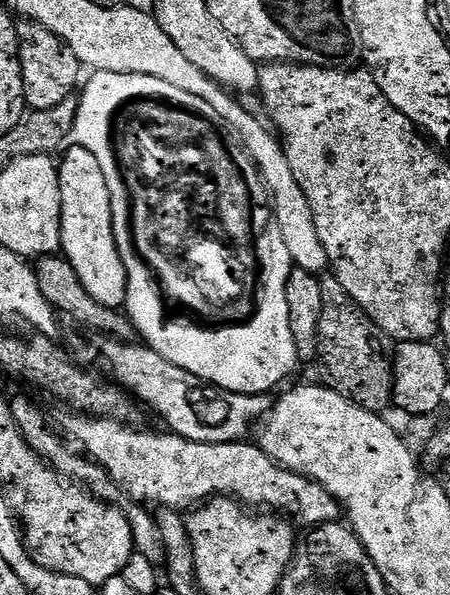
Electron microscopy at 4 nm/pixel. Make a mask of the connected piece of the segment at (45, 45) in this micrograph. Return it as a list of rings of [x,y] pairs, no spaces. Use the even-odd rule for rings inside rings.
[[[23,19],[18,24],[18,61],[26,87],[26,103],[36,111],[59,106],[79,87],[78,75],[84,72],[84,66],[76,54],[64,47],[62,39],[34,20]]]

